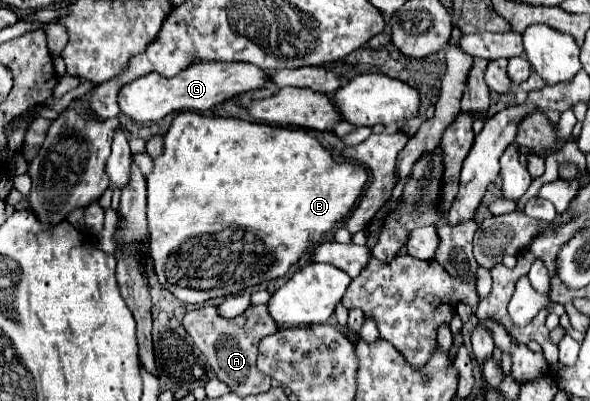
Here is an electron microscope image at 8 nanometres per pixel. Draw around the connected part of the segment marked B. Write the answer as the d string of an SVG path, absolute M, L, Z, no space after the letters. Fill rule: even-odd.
M179 113L167 135L165 135L165 151L161 157L155 159L153 171L147 175L147 221L149 221L149 243L151 243L151 257L155 263L155 271L159 277L159 283L171 291L179 301L183 303L205 303L215 297L229 297L237 295L239 291L251 289L255 285L273 281L273 279L283 279L287 271L297 265L301 255L319 245L321 237L333 229L337 229L347 215L355 209L357 199L363 195L365 185L367 185L367 169L359 163L353 161L335 161L333 153L315 139L315 135L307 129L301 127L273 127L265 123L255 123L255 121L245 121L245 119L235 119L235 117L217 117L217 115L201 115L201 113Z

